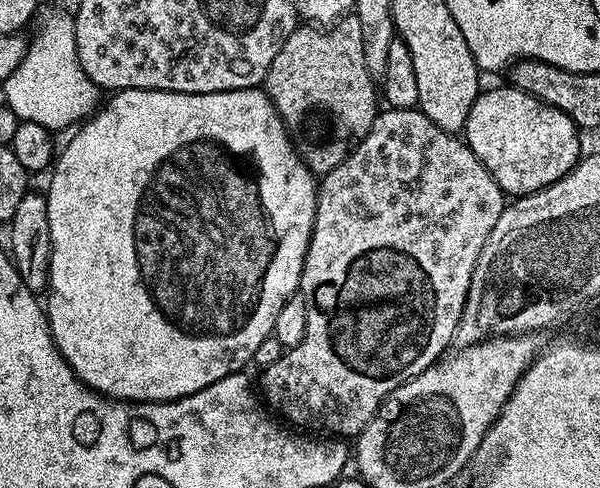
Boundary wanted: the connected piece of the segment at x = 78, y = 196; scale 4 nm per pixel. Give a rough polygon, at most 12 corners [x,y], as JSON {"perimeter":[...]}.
{"perimeter":[[260,87],[117,91],[56,156],[46,314],[165,403],[251,364],[318,179]]}

